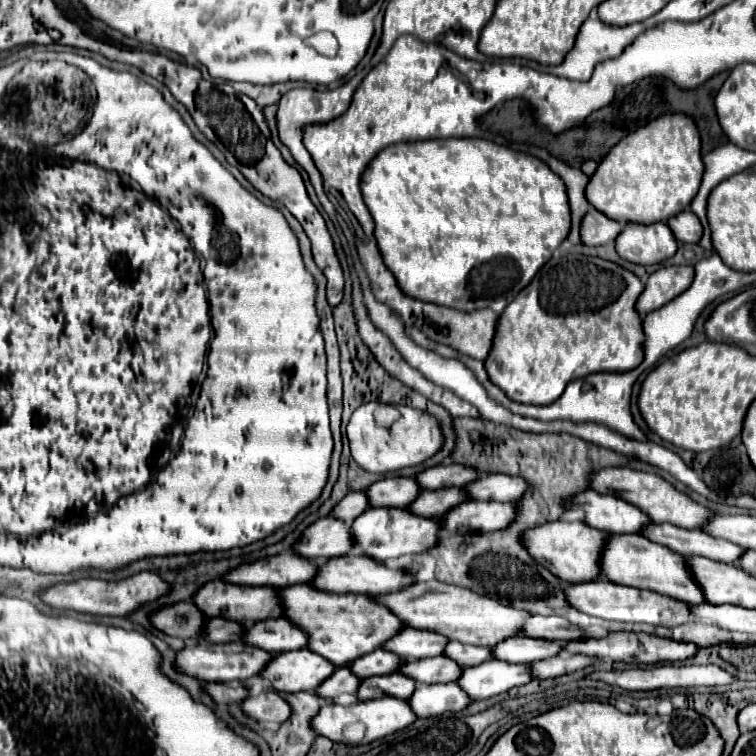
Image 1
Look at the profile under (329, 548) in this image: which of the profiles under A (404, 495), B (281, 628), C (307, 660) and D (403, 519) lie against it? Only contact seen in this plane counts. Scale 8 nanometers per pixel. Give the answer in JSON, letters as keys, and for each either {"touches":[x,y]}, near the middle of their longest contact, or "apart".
{"A":"apart","B":"apart","C":"apart","D":{"touches":[352,535]}}

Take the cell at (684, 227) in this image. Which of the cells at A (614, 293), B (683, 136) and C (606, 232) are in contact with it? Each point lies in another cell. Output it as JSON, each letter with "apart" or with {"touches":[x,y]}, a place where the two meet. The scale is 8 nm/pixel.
{"A":"apart","B":{"touches":[678,213]},"C":"apart"}

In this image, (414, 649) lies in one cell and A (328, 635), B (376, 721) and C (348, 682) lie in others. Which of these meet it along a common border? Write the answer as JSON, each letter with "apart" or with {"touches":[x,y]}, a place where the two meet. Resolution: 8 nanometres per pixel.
{"A":{"touches":[394,635]},"B":"apart","C":"apart"}

